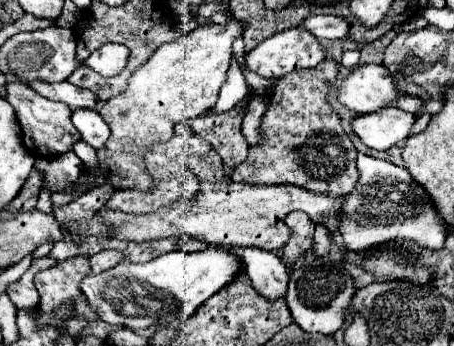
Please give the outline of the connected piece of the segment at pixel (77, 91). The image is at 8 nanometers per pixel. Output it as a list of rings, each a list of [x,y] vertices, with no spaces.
[[[33,82],[29,84],[35,92],[39,92],[41,96],[49,98],[49,100],[57,100],[67,104],[71,110],[79,110],[79,108],[91,108],[95,110],[97,106],[97,96],[91,90],[83,90],[71,82],[57,82],[57,84],[47,84],[47,82]]]

